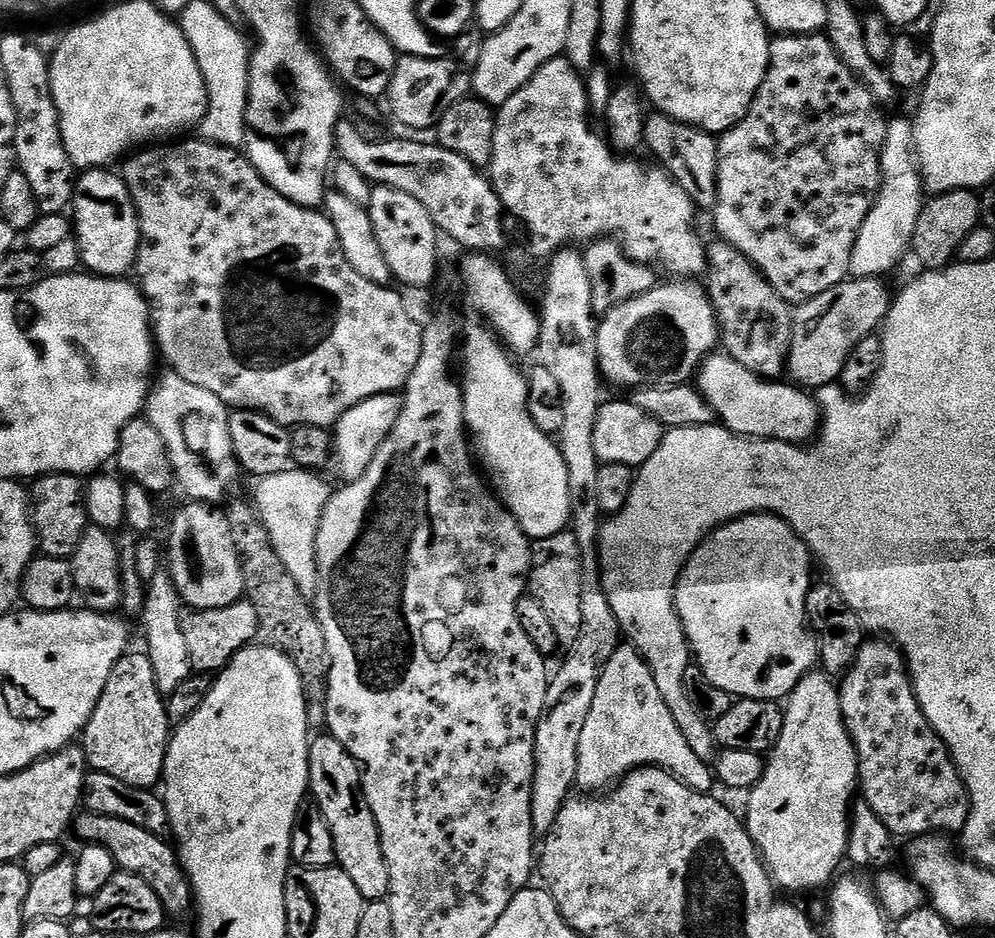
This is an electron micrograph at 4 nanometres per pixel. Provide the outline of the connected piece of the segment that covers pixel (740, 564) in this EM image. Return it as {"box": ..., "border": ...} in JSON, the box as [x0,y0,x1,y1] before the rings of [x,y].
{"box":[676,514,820,702],"border":[[[767,514],[740,516],[737,520],[731,520],[730,523],[716,529],[693,552],[684,569],[680,571],[680,579],[676,581],[676,609],[688,639],[691,655],[694,657],[695,667],[700,668],[702,674],[706,674],[708,681],[714,686],[718,686],[718,690],[726,690],[734,698],[741,700],[774,700],[780,702],[791,696],[794,686],[798,686],[801,678],[807,676],[809,672],[817,667],[820,658],[818,646],[816,645],[815,636],[812,635],[806,623],[808,618],[806,598],[808,597],[808,589],[814,583],[812,564],[814,568],[813,557],[810,555],[807,546],[794,534],[792,527],[784,520],[779,520],[778,517]]]}

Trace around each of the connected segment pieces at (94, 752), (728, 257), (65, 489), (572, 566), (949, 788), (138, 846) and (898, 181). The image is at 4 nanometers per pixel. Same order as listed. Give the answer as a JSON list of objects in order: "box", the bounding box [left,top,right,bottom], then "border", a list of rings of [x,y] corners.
[{"box":[82,651,169,789],"border":[[[129,651],[110,670],[106,688],[84,727],[82,747],[89,769],[110,774],[110,778],[135,788],[155,789],[164,775],[169,739],[166,700],[154,682],[154,666],[143,651]]]},{"box":[706,238,793,377],"border":[[[716,238],[713,241],[706,248],[706,291],[720,325],[719,343],[722,348],[724,344],[723,351],[756,376],[783,377],[792,337],[793,309],[744,254],[734,250],[725,240]]]},{"box":[30,472,90,560],"border":[[[53,472],[51,476],[39,477],[33,484],[36,485],[30,488],[30,511],[32,527],[36,530],[39,551],[46,556],[68,560],[76,553],[76,547],[82,538],[82,534],[90,527],[86,506],[84,505],[85,481],[81,477],[70,475],[69,472]]]},{"box":[527,530,582,646],"border":[[[565,530],[535,541],[531,549],[532,566],[528,570],[527,591],[535,600],[542,602],[542,610],[546,610],[561,645],[570,646],[582,630],[582,566],[576,535]]]},{"box":[838,639,970,838],"border":[[[865,639],[838,687],[844,725],[854,742],[858,758],[858,788],[870,810],[874,810],[874,814],[882,818],[882,822],[897,838],[963,833],[970,807],[968,792],[954,766],[948,747],[942,742],[942,738],[938,738],[926,714],[922,714],[922,706],[918,706],[918,698],[912,689],[912,677],[908,674],[903,652],[887,639]]]},{"box":[74,811,194,917],"border":[[[81,811],[74,821],[74,833],[85,845],[101,844],[114,858],[117,869],[129,872],[146,882],[164,907],[165,917],[184,916],[193,911],[194,897],[192,884],[188,881],[183,868],[180,867],[180,858],[177,849],[171,843],[164,841],[163,835],[142,830],[142,826],[134,826],[134,822],[126,822],[122,818],[100,816],[97,812]]]},{"box":[850,119,926,276],"border":[[[907,119],[897,124],[889,123],[884,149],[880,152],[880,189],[854,242],[854,254],[850,254],[851,275],[880,276],[890,271],[899,262],[900,252],[909,251],[925,203],[926,193],[920,182],[920,170],[916,167],[911,123]]]}]

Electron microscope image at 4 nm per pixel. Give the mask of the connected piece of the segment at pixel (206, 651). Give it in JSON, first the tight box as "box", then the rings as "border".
{"box":[181,598,261,673],"border":[[[246,598],[235,600],[230,606],[222,606],[214,610],[192,610],[181,615],[182,635],[186,637],[186,647],[190,653],[193,673],[219,673],[220,669],[228,665],[238,650],[247,648],[261,635],[258,622],[258,610],[254,610],[252,603]]]}

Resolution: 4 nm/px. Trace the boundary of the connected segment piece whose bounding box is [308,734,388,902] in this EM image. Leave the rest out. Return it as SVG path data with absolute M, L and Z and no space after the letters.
M323 734L308 745L308 790L311 799L319 808L322 818L326 822L328 832L332 836L332 849L336 855L336 864L346 874L350 874L354 886L358 886L358 894L362 894L364 901L382 900L388 895L388 871L386 858L382 854L380 835L374 822L374 814L365 802L360 787L360 767L355 758L331 734Z

